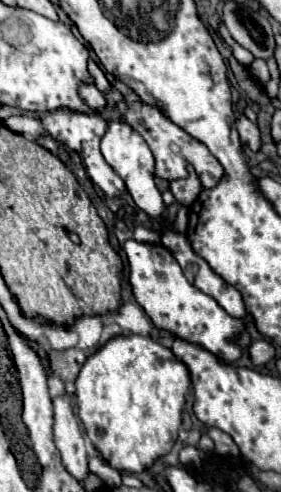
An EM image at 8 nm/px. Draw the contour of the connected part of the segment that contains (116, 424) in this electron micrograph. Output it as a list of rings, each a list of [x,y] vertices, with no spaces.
[[[117,336],[95,352],[75,380],[75,404],[87,438],[119,472],[143,472],[173,448],[191,380],[185,364],[153,338]]]

